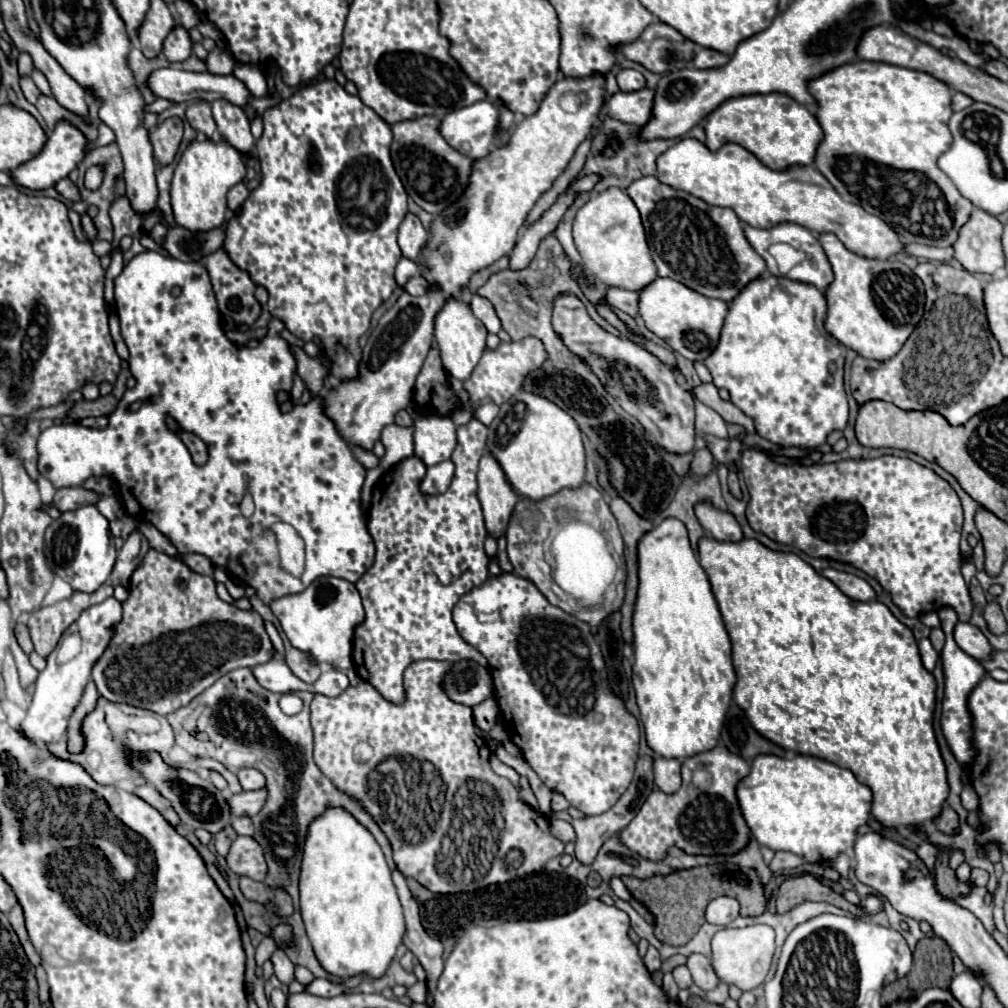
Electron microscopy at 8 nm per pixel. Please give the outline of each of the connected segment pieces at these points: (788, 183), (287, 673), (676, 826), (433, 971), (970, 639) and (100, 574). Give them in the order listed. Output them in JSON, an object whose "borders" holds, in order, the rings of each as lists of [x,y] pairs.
{"borders":[[[[682,138],[670,146],[656,158],[656,166],[656,178],[662,184],[684,190],[712,206],[732,208],[744,224],[754,228],[770,228],[772,224],[794,222],[812,232],[832,232],[844,242],[848,250],[878,260],[886,260],[904,250],[896,232],[882,218],[868,214],[858,204],[842,200],[832,184],[812,166],[792,166],[784,172],[774,172],[745,148],[720,148],[711,152],[696,138]]],[[[266,622],[266,630],[268,630],[268,636],[270,636],[270,640],[274,644],[274,656],[272,656],[270,662],[258,664],[258,666],[252,668],[258,684],[264,686],[266,690],[278,692],[278,694],[308,688],[308,684],[304,684],[300,678],[296,678],[294,672],[288,668],[288,664],[284,660],[284,644],[282,644],[282,638],[278,636],[274,624]]],[[[726,748],[686,758],[682,764],[682,786],[674,794],[656,796],[656,790],[646,798],[634,820],[618,832],[618,840],[640,858],[660,862],[668,848],[678,846],[686,854],[702,856],[734,856],[750,844],[750,828],[740,812],[736,786],[750,772],[750,764],[732,756]]],[[[394,870],[392,872],[398,896],[400,896],[400,904],[404,908],[404,918],[406,918],[406,934],[404,934],[404,944],[406,948],[418,958],[418,962],[422,964],[422,968],[426,970],[426,1006],[432,1004],[432,994],[436,988],[436,982],[440,978],[440,972],[444,968],[444,946],[436,944],[426,930],[420,924],[420,912],[418,912],[418,904],[412,898],[408,886],[406,886],[406,878]]],[[[956,622],[954,626],[954,640],[956,644],[970,656],[978,658],[978,660],[986,660],[990,658],[990,642],[986,640],[986,636],[976,628],[972,626],[970,622]]],[[[94,504],[80,506],[70,512],[62,512],[46,530],[46,554],[56,566],[56,574],[64,578],[78,592],[98,590],[112,574],[116,562],[114,538],[108,528],[108,520],[98,512]]]]}

